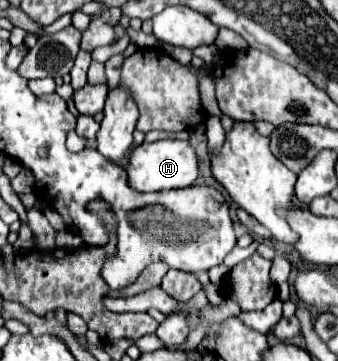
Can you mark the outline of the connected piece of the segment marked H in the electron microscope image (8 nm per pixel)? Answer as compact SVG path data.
M162 139L156 143L142 143L132 151L128 181L136 191L164 191L164 189L182 189L194 185L198 179L198 157L190 141L180 139Z

